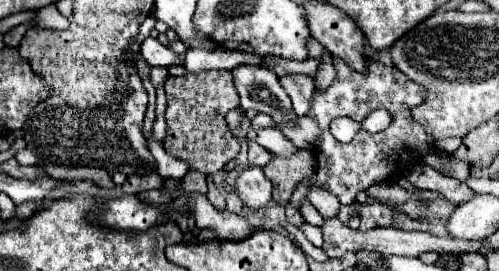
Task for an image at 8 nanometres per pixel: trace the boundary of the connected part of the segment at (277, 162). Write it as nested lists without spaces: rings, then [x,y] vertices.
[[[297,149],[291,157],[273,155],[263,173],[273,183],[273,201],[287,205],[295,185],[315,173],[315,155],[309,149]]]

